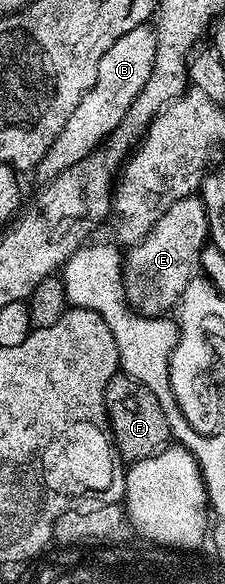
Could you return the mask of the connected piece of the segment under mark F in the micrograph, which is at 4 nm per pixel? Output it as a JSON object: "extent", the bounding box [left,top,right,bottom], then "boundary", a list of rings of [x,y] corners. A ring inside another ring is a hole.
{"extent":[105,374,170,461],"boundary":[[[124,374],[113,376],[105,391],[105,410],[109,413],[109,428],[113,431],[113,441],[122,461],[146,460],[170,443],[169,427],[167,418],[163,418],[163,409],[159,407],[155,394],[151,394],[151,390],[147,390],[147,386],[139,381]]]}

